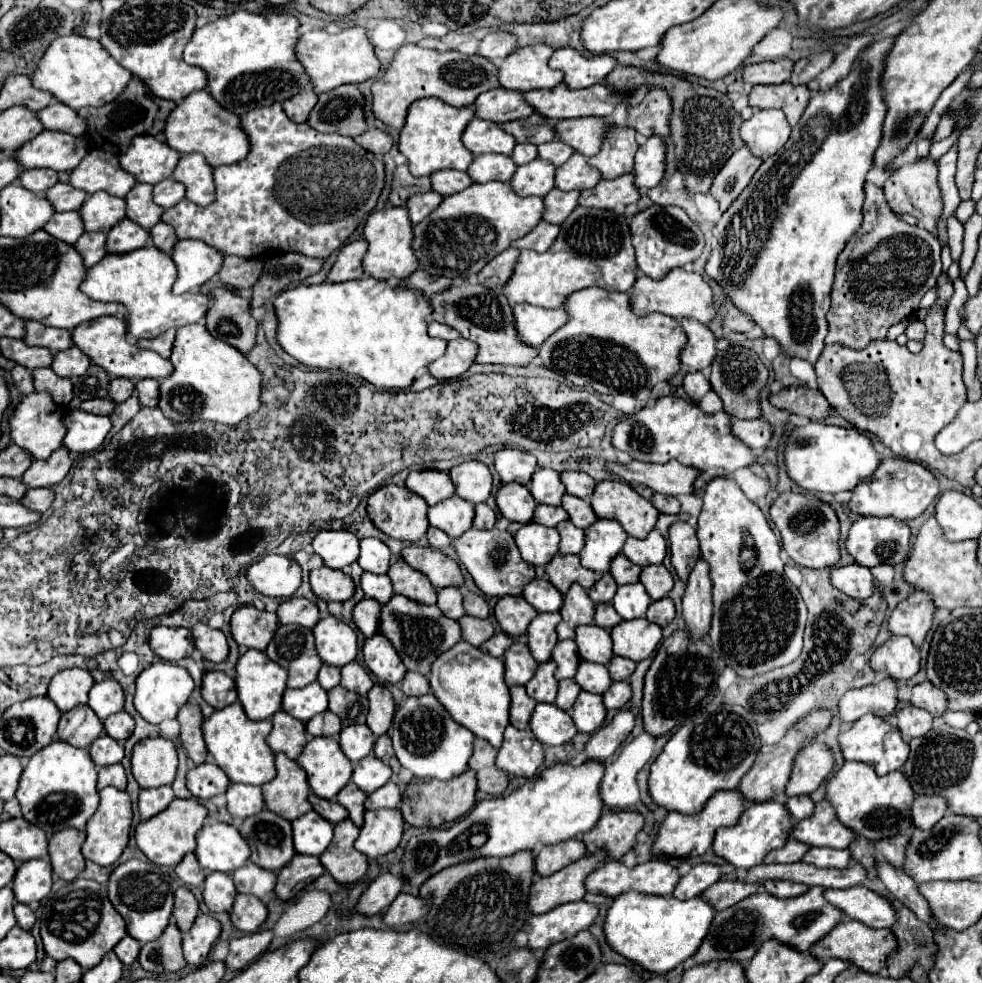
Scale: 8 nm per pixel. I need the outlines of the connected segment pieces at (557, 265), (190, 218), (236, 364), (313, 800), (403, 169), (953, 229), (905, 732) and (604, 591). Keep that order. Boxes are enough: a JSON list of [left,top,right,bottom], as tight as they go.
[[504,207,636,309],[162,103,384,259],[158,323,260,425],[308,793,348,825],[388,165,430,205],[946,215,964,261],[896,705,932,741],[588,573,618,603]]

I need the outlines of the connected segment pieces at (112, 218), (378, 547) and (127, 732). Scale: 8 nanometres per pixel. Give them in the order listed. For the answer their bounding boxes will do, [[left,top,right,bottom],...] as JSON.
[[80,191,126,233],[358,539,390,573],[104,711,134,741]]

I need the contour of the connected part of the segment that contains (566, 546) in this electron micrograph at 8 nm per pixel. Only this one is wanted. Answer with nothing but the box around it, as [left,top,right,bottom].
[556,521,584,553]

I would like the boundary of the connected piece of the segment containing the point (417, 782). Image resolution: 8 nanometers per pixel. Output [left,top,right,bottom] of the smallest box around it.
[402,769,476,827]

